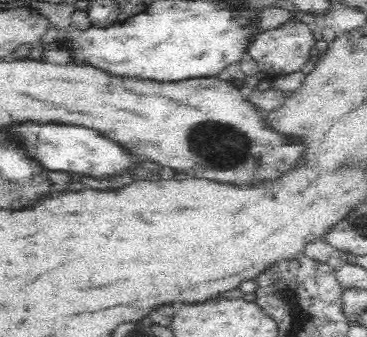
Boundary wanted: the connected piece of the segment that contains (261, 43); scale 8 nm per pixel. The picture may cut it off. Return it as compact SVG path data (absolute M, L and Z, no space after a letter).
M292 18L287 20L285 24L281 24L279 28L255 32L249 38L243 52L257 62L261 72L275 77L281 74L287 75L299 72L301 67L309 61L309 51L315 43L313 31L305 23L295 21Z

